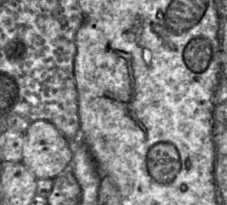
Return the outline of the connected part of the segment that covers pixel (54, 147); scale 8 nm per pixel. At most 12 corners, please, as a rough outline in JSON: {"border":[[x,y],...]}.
{"border":[[30,122],[23,164],[37,179],[70,169],[73,143],[51,122]]}

